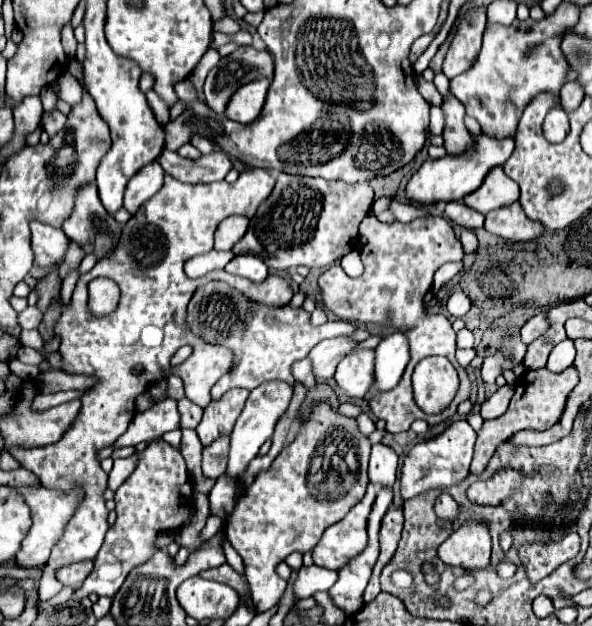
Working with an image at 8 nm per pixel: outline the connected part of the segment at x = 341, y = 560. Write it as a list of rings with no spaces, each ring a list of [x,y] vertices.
[[[369,484],[363,500],[355,504],[343,520],[339,520],[323,532],[319,544],[312,550],[315,565],[337,571],[353,556],[357,556],[357,552],[363,552],[367,544],[367,516],[371,512],[375,496],[377,488]]]

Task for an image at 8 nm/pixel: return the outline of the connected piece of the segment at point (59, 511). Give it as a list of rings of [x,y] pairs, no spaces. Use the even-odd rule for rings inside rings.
[[[43,484],[39,486],[15,486],[13,488],[19,496],[23,496],[23,500],[31,506],[31,518],[33,518],[33,526],[29,536],[23,540],[23,548],[21,552],[15,556],[17,566],[39,566],[45,564],[49,560],[49,554],[53,550],[53,546],[59,542],[59,538],[65,532],[65,524],[71,520],[71,516],[75,514],[75,510],[79,508],[81,500],[85,498],[85,490],[81,486],[75,486],[71,490],[55,490],[55,488],[47,488]]]

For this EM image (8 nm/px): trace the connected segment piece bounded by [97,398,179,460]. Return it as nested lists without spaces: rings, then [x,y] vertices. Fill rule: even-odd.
[[[165,398],[159,404],[151,406],[145,412],[137,412],[135,418],[131,420],[129,428],[125,434],[121,434],[115,444],[103,448],[97,456],[99,460],[109,458],[115,448],[121,446],[135,446],[139,442],[151,442],[155,438],[161,438],[169,430],[179,428],[179,410],[177,410],[177,400],[175,398]]]

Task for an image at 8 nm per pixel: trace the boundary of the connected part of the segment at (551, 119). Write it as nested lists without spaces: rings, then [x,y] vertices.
[[[561,106],[551,108],[551,112],[547,114],[547,124],[545,124],[545,136],[549,142],[561,142],[565,140],[569,132],[569,120],[567,114]]]

